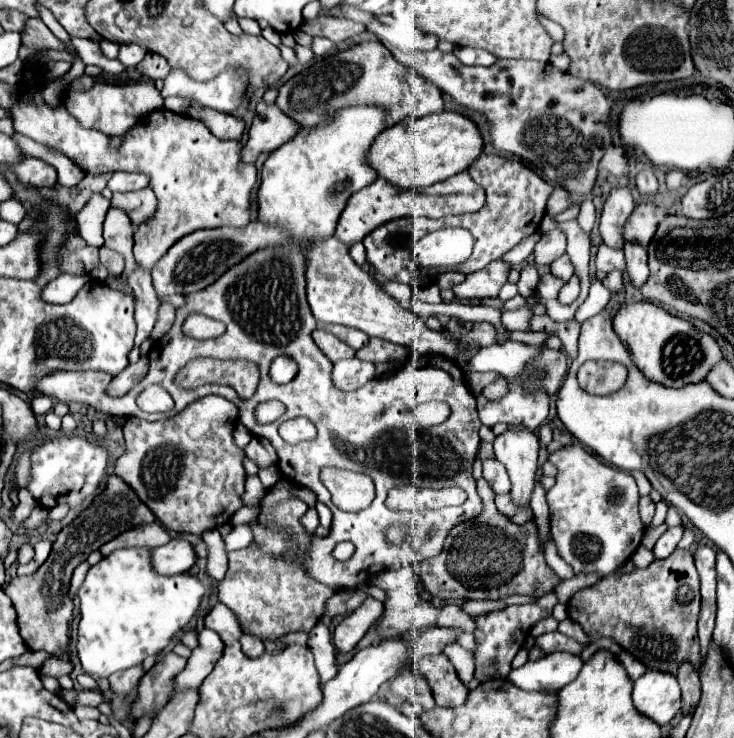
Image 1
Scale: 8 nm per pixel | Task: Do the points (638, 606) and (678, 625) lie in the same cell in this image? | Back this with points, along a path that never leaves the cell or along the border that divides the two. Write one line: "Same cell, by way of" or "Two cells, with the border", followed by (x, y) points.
Same cell, by way of (661, 630)

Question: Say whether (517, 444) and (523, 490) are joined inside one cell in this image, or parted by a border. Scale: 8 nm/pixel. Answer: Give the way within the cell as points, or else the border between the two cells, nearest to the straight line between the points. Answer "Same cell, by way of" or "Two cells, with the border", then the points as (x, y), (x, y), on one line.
Same cell, by way of (520, 480)

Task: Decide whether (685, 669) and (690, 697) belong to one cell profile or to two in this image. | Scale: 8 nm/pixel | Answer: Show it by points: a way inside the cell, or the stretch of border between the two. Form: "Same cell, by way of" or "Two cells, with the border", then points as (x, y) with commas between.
Same cell, by way of (685, 684)

